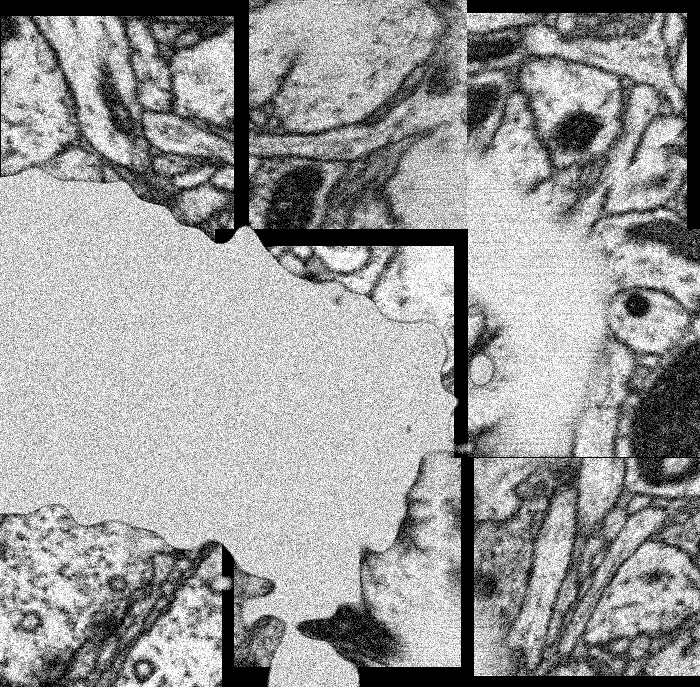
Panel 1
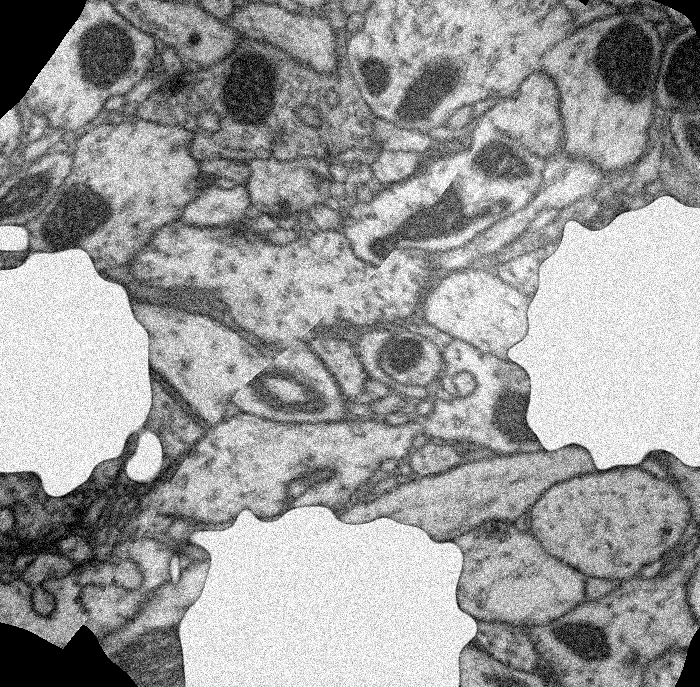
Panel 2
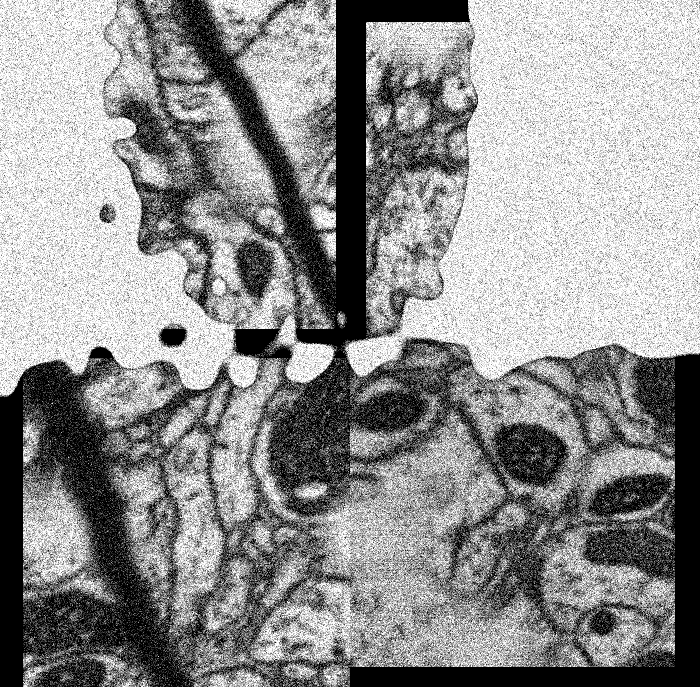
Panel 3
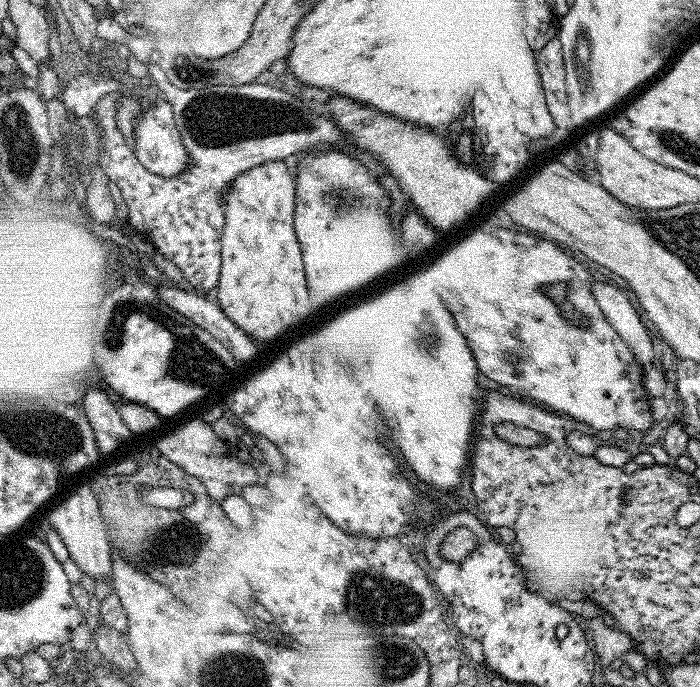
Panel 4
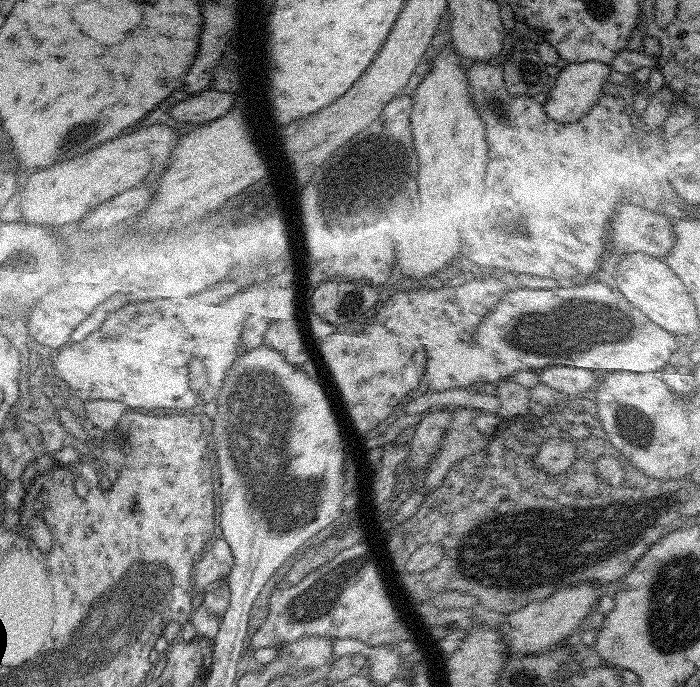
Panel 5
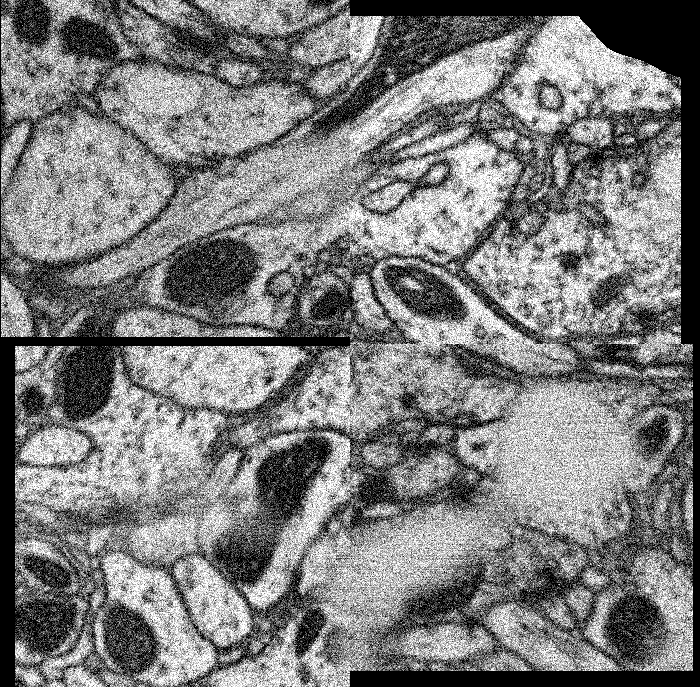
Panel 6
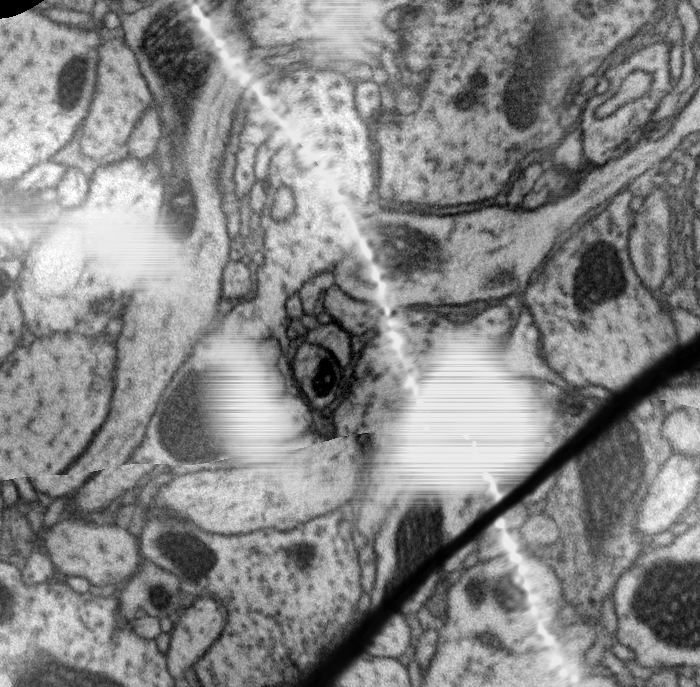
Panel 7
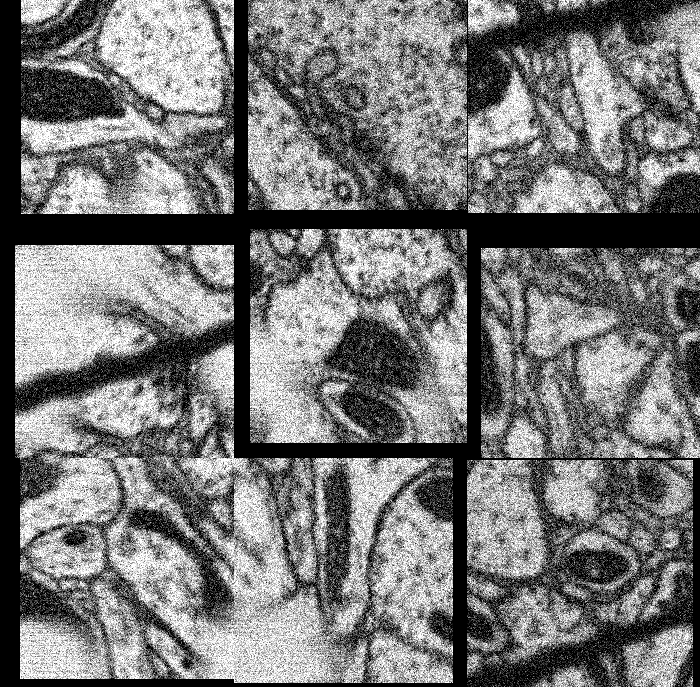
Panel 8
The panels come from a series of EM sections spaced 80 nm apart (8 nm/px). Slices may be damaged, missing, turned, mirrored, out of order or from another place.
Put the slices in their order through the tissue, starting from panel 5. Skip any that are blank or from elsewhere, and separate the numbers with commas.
5, 7, 6, 2, 4, 8, 1, 3

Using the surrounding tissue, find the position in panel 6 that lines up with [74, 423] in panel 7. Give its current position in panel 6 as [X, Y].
[97, 219]

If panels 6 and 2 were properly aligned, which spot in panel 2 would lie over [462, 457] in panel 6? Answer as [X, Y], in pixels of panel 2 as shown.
[235, 198]

